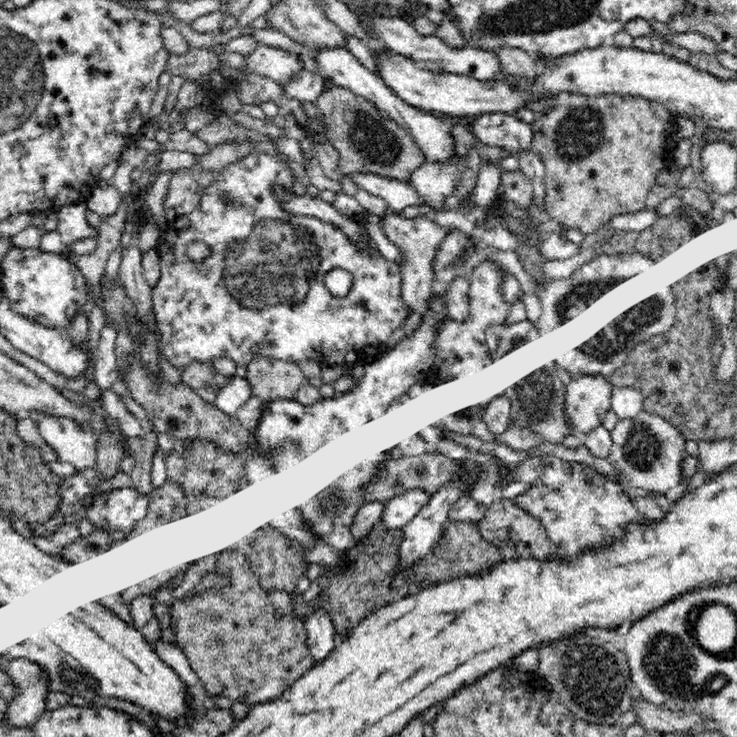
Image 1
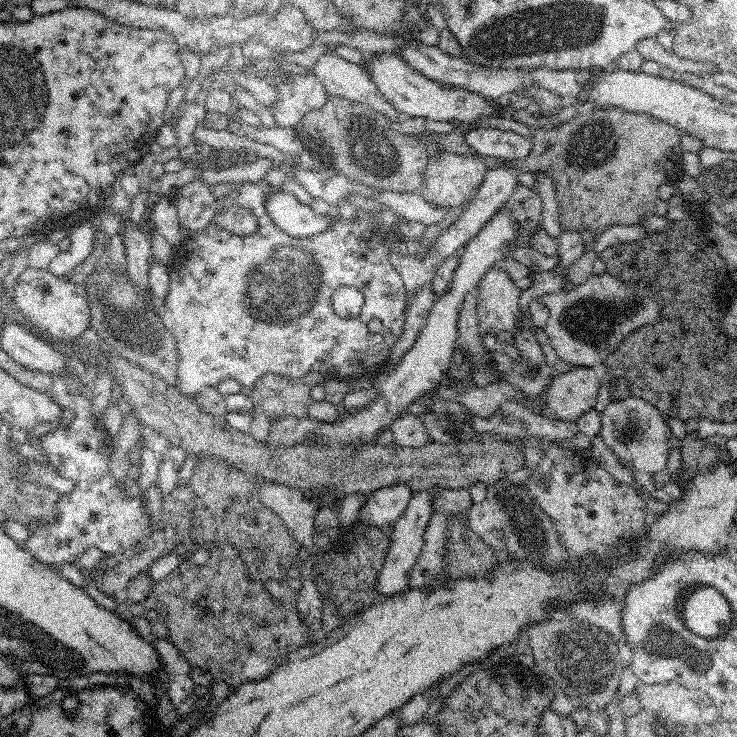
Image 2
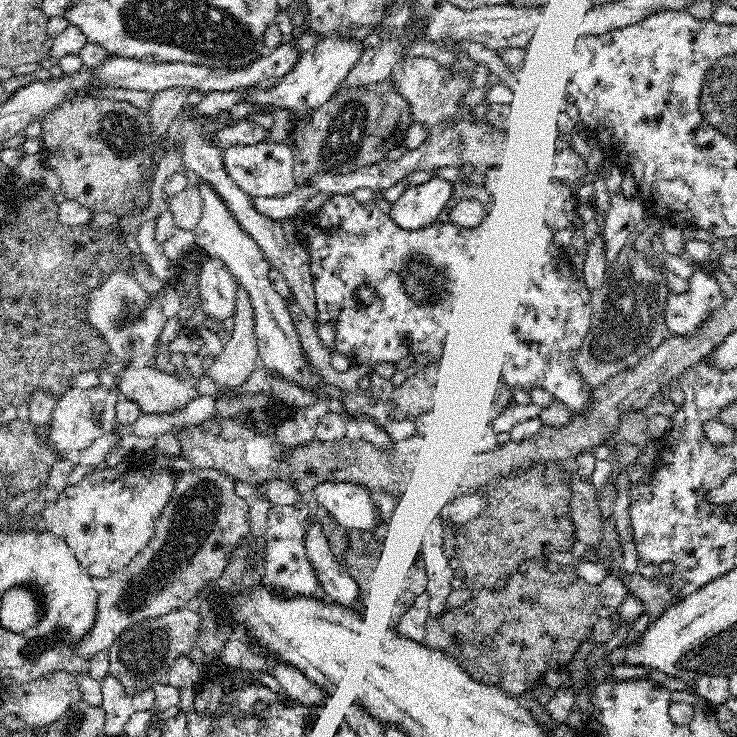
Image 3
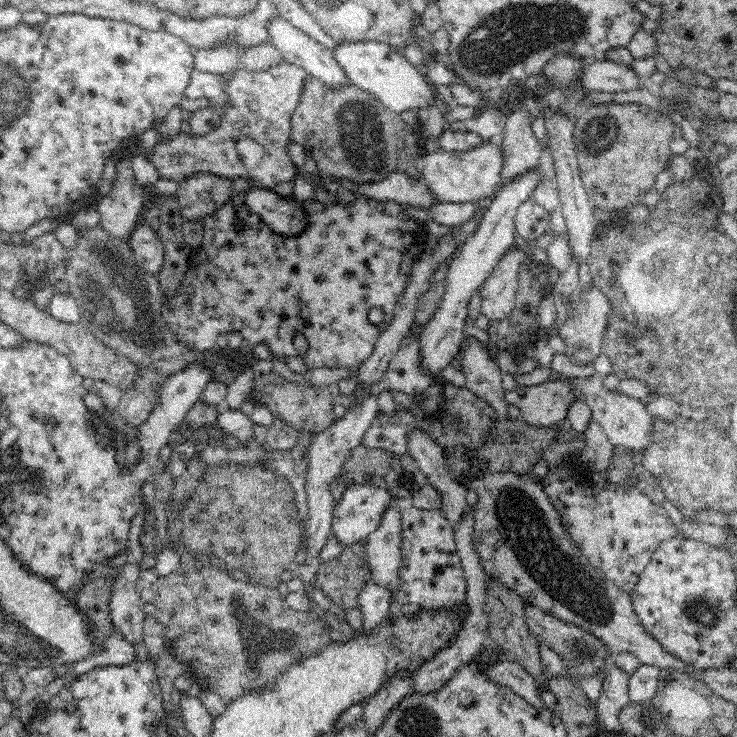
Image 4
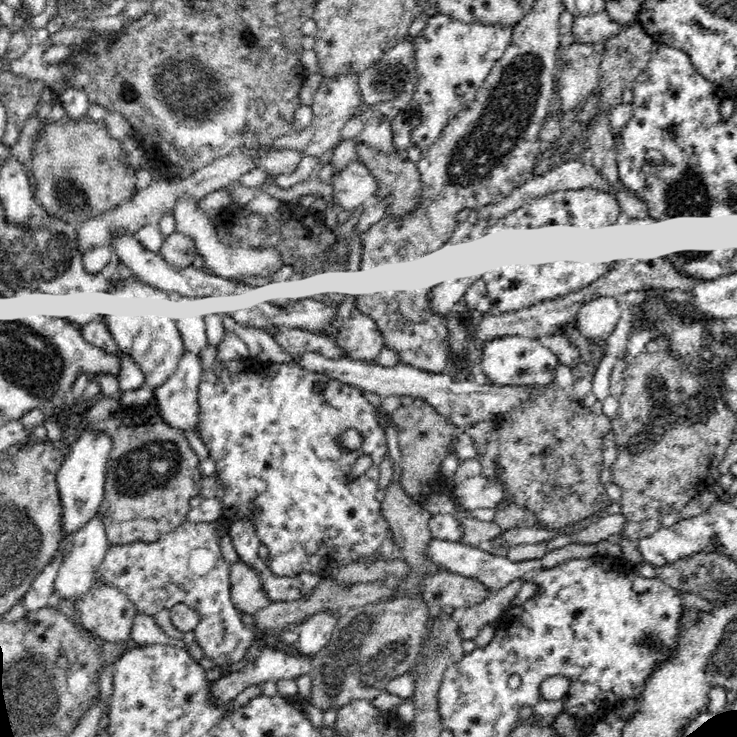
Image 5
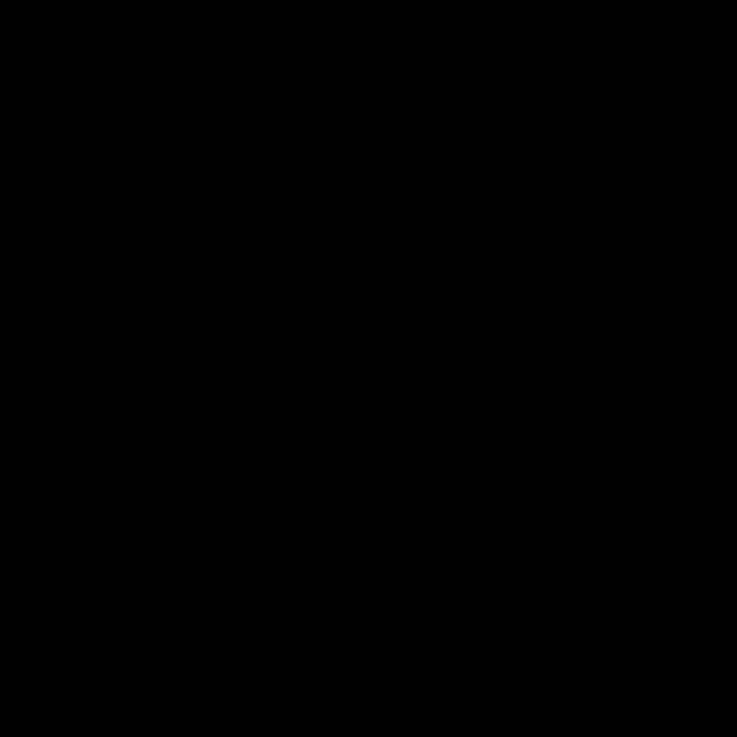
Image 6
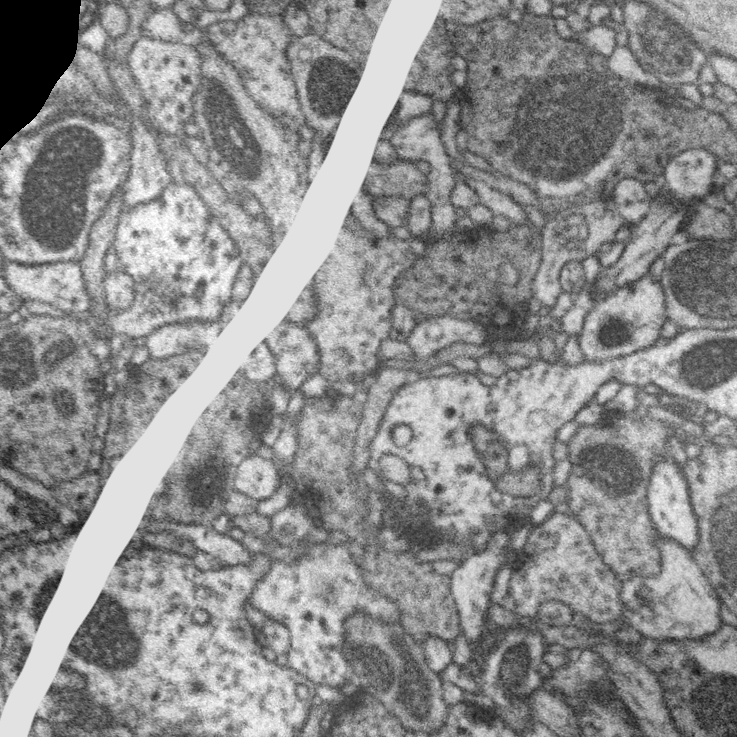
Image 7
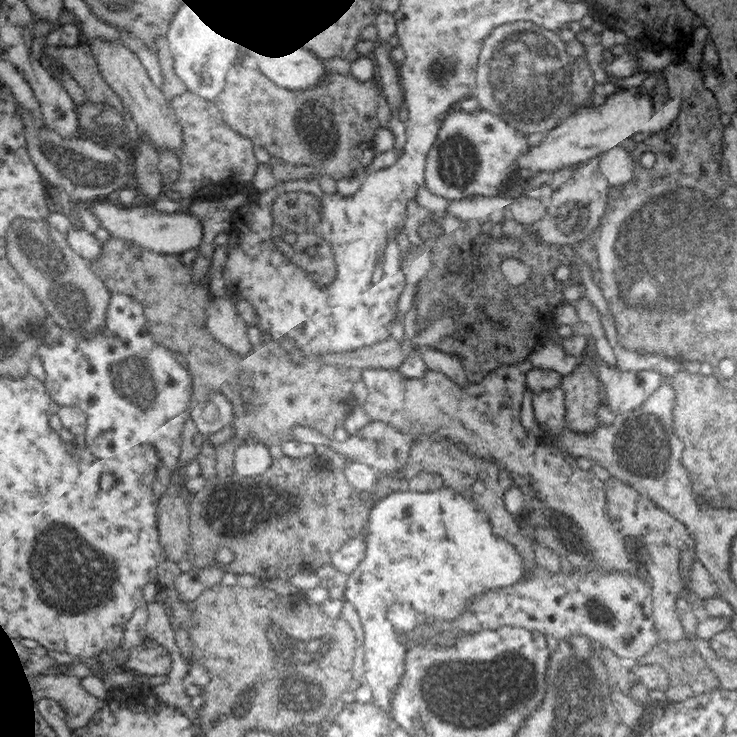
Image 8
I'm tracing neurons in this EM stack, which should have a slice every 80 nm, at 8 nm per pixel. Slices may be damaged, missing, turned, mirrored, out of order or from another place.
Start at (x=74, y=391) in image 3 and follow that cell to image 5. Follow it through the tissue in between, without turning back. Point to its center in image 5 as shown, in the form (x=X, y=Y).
(x=337, y=98)

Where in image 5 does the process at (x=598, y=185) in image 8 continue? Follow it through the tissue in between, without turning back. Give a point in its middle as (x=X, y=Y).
(x=230, y=262)

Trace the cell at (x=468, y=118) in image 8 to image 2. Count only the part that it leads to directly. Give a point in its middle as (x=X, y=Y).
(x=449, y=182)

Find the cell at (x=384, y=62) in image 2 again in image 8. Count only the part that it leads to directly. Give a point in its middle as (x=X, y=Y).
(x=291, y=67)

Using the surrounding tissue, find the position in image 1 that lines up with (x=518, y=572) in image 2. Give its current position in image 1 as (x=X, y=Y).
(x=523, y=581)

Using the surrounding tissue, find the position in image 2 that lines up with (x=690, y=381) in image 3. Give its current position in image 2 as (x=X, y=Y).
(x=70, y=373)

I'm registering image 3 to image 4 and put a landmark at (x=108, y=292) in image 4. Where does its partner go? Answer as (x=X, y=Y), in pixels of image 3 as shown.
(x=637, y=295)

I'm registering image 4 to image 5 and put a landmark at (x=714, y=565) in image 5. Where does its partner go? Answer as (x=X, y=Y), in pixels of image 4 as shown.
(x=90, y=643)

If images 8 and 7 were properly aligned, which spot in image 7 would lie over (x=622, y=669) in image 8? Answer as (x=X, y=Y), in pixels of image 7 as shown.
(x=117, y=58)

